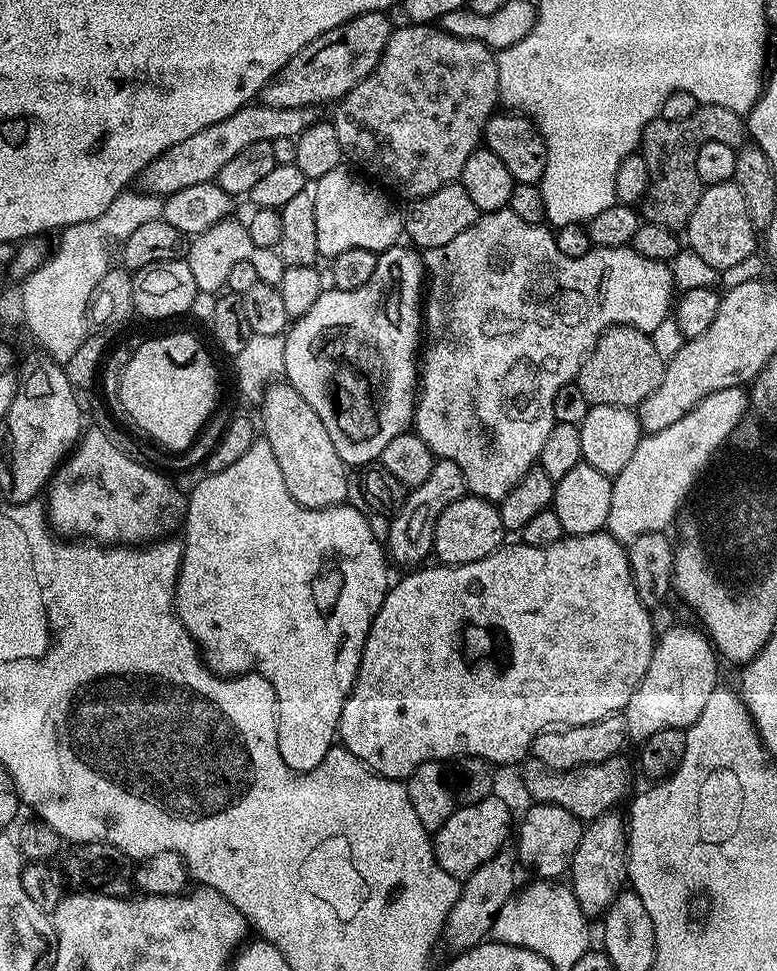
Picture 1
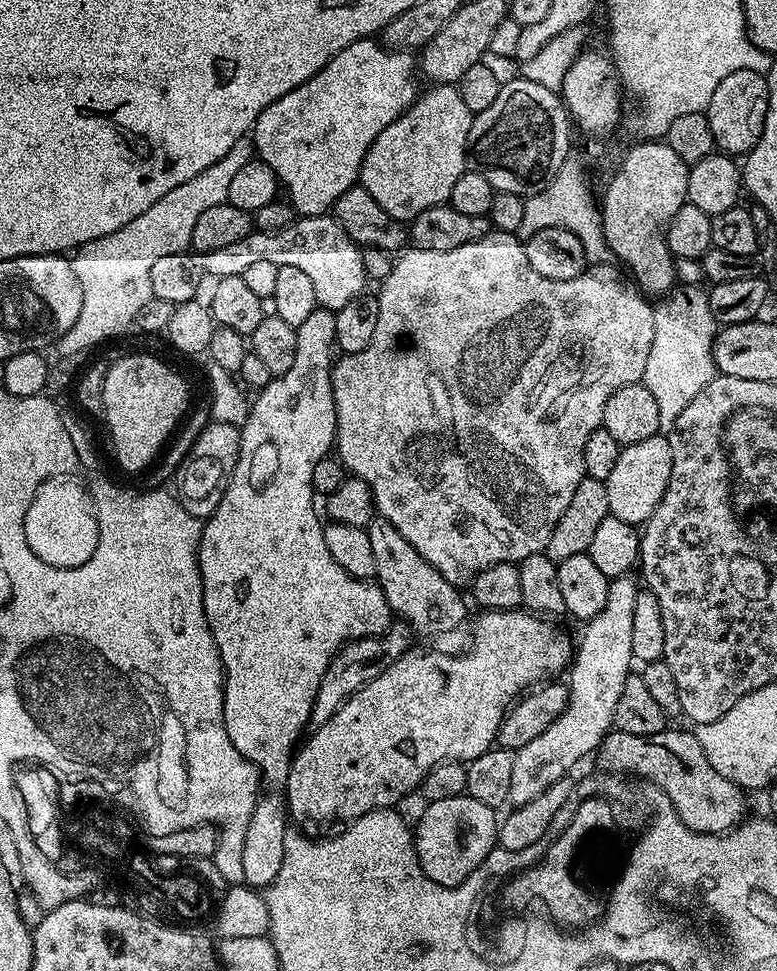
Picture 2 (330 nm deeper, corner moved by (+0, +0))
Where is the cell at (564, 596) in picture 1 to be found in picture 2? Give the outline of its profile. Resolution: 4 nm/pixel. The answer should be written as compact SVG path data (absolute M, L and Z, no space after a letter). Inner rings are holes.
M484 610L479 613L476 625L472 628L472 649L465 656L447 656L444 652L416 652L409 650L404 655L399 656L392 665L374 682L364 684L355 692L347 702L326 722L321 728L315 729L299 745L298 751L290 761L292 769L288 772L288 790L286 789L287 815L296 820L344 820L351 822L357 820L359 816L365 816L367 812L373 812L376 808L392 808L396 806L403 796L415 793L420 787L420 783L426 778L426 774L434 766L444 763L445 760L455 760L457 762L467 762L478 758L478 754L486 754L488 748L496 744L496 735L504 721L504 715L508 709L524 695L525 692L545 683L557 679L560 671L571 665L574 655L573 641L568 641L566 637L556 637L556 628L551 619L541 618L527 610L513 610L511 612L493 612Z

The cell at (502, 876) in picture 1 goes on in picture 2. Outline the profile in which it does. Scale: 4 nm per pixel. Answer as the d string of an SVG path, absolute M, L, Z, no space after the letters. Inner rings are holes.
M613 576L608 582L606 606L583 625L584 637L575 645L570 671L566 676L568 705L538 738L515 749L514 767L510 777L508 804L519 806L534 802L546 786L554 786L567 776L570 766L583 755L595 753L605 736L614 728L614 709L626 678L633 671L631 635L634 626L634 606L638 602L641 585L637 577Z

